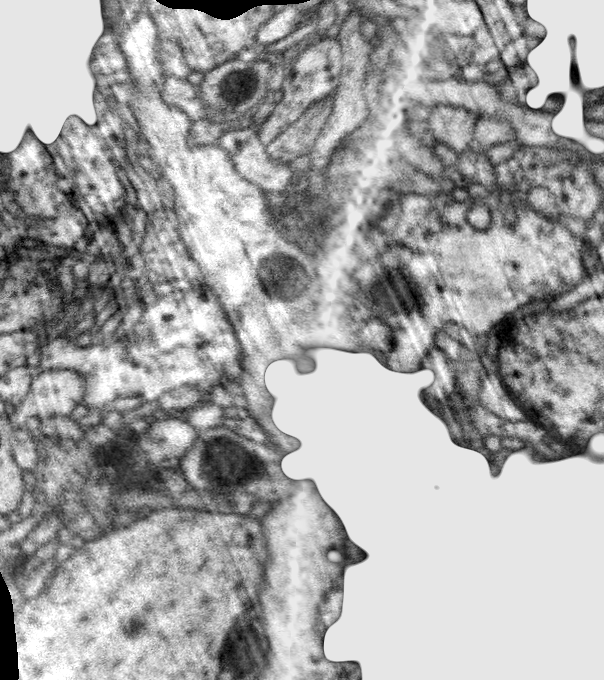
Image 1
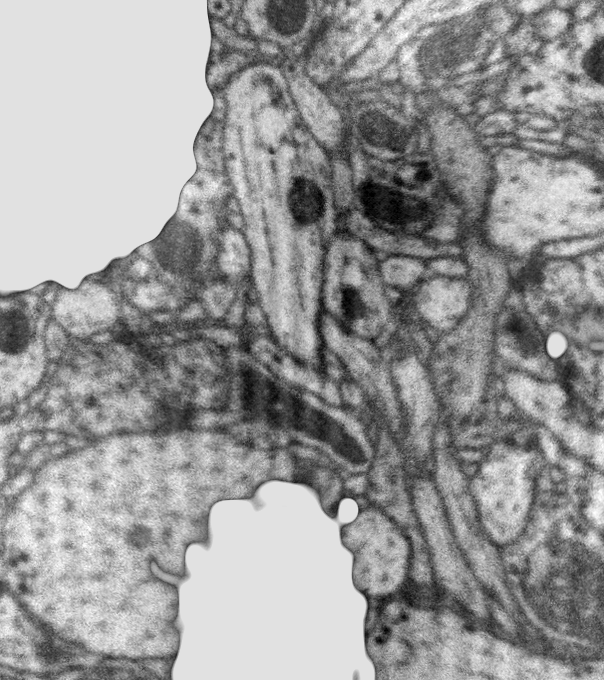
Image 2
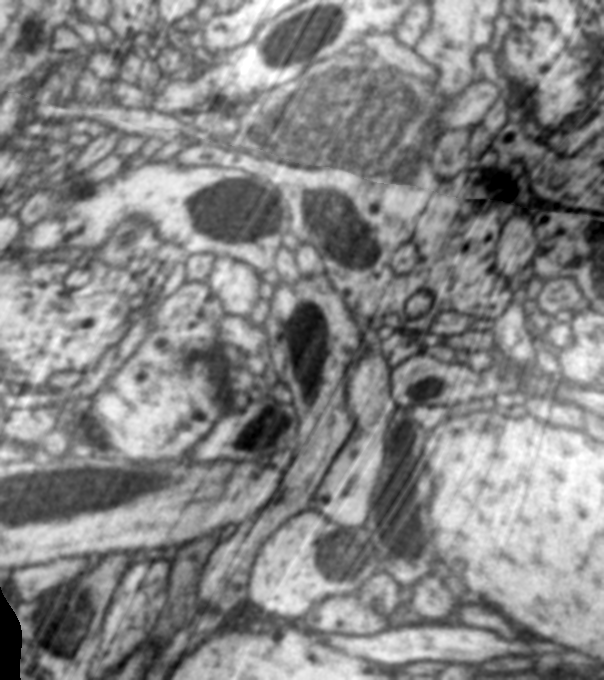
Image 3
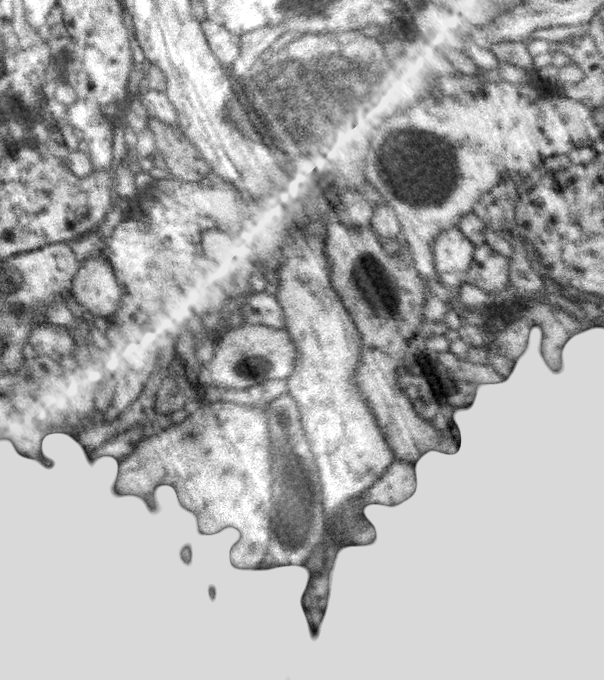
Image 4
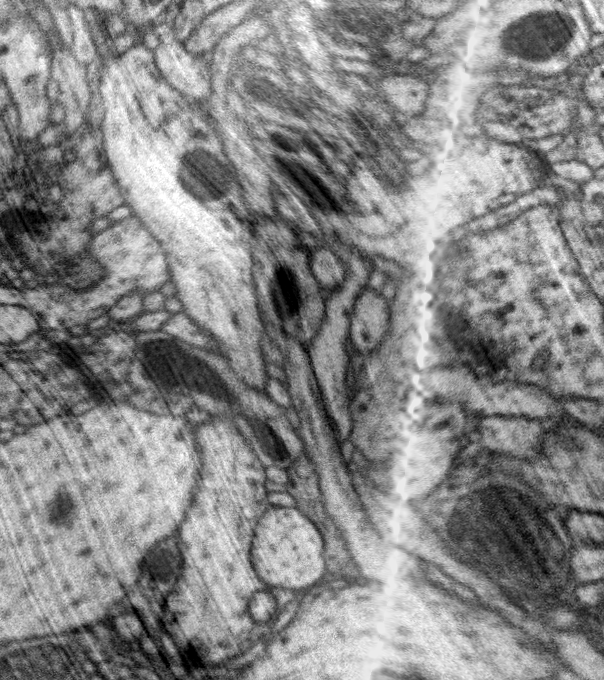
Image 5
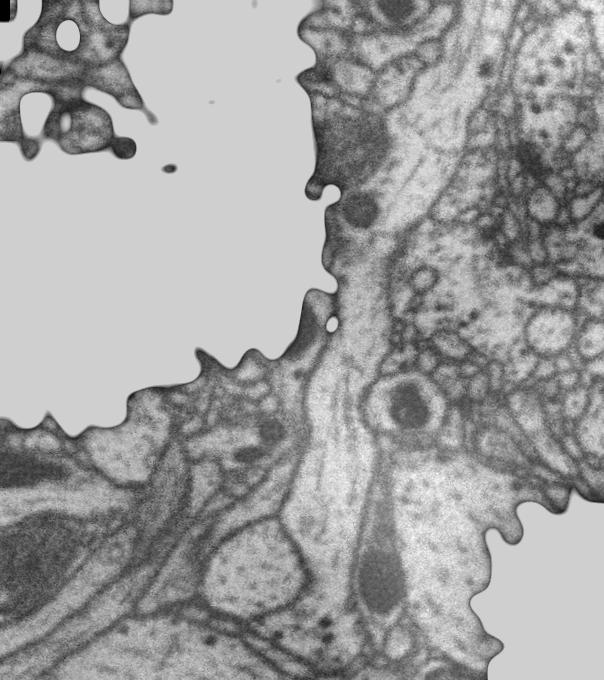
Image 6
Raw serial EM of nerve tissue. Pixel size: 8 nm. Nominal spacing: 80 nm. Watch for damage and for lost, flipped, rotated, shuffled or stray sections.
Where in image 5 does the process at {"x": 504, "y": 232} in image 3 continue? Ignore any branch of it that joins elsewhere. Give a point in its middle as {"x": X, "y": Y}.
{"x": 7, "y": 324}

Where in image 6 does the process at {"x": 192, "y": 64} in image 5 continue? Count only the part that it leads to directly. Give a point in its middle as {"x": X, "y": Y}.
{"x": 393, "y": 85}

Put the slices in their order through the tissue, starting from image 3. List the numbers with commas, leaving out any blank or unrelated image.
3, 4, 6, 1, 5, 2

